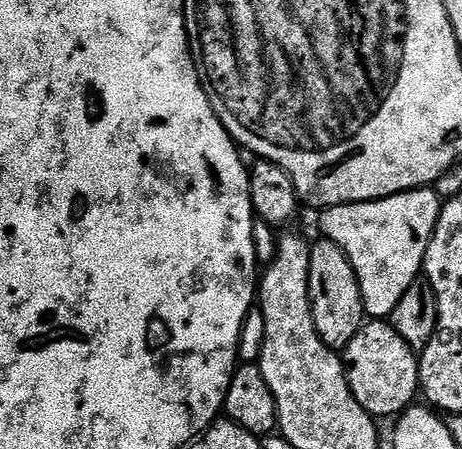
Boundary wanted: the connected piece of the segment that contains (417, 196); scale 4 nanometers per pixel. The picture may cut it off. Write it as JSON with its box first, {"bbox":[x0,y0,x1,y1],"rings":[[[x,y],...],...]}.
{"bbox":[319,189,441,320],"rings":[[[434,189],[407,190],[403,194],[394,194],[388,198],[378,198],[375,202],[350,202],[340,206],[328,206],[322,211],[319,226],[322,237],[328,238],[353,264],[353,272],[359,281],[363,297],[363,312],[371,320],[390,319],[393,308],[405,292],[424,273],[423,261],[427,259],[427,249],[439,219],[441,200]]]}

